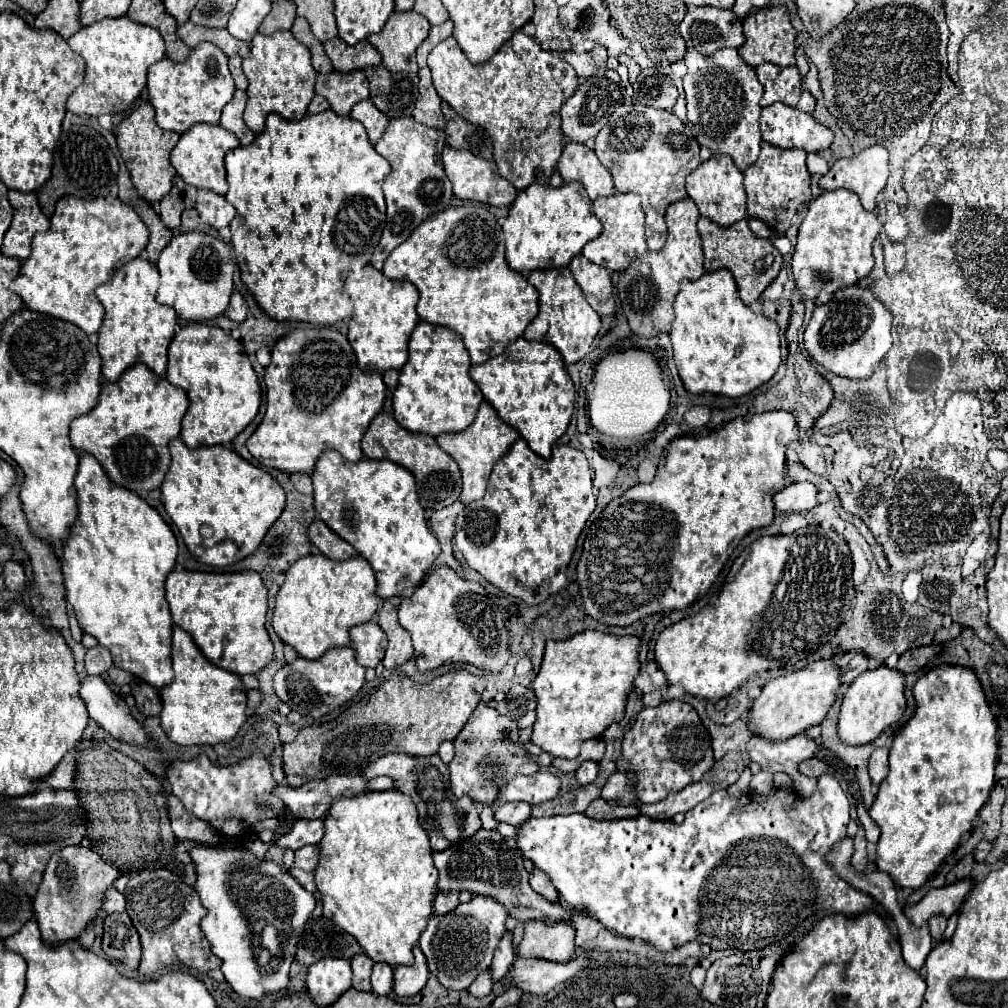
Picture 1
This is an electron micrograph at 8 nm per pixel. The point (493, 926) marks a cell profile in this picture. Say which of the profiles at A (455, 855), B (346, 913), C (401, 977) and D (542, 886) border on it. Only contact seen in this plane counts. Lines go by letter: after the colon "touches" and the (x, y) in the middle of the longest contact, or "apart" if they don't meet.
A: touches (495, 900)
B: touches (423, 929)
C: touches (424, 957)
D: apart

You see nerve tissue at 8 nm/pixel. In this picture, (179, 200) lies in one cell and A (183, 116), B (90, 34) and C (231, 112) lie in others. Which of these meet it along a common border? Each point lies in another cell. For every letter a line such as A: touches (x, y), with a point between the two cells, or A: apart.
A: apart
B: apart
C: apart

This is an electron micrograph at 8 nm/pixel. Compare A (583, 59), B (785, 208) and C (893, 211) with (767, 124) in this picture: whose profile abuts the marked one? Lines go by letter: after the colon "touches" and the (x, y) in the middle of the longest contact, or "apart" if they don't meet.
A: apart
B: touches (784, 148)
C: apart

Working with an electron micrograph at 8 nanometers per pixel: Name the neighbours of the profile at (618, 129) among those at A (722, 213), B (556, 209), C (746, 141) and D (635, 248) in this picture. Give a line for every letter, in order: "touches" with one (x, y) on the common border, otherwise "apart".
A: touches (687, 177)
B: apart
C: touches (694, 135)
D: touches (643, 212)

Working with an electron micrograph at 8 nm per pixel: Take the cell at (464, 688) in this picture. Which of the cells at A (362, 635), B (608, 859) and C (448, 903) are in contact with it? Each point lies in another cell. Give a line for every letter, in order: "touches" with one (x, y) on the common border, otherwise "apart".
A: apart
B: apart
C: apart

